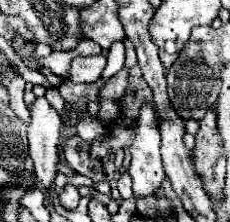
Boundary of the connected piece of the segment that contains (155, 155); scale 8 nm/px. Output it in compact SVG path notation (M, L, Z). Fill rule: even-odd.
M149 104L143 106L135 132L137 136L131 146L129 176L133 180L133 196L139 200L153 196L165 180L159 154L159 130L155 124L155 112Z

